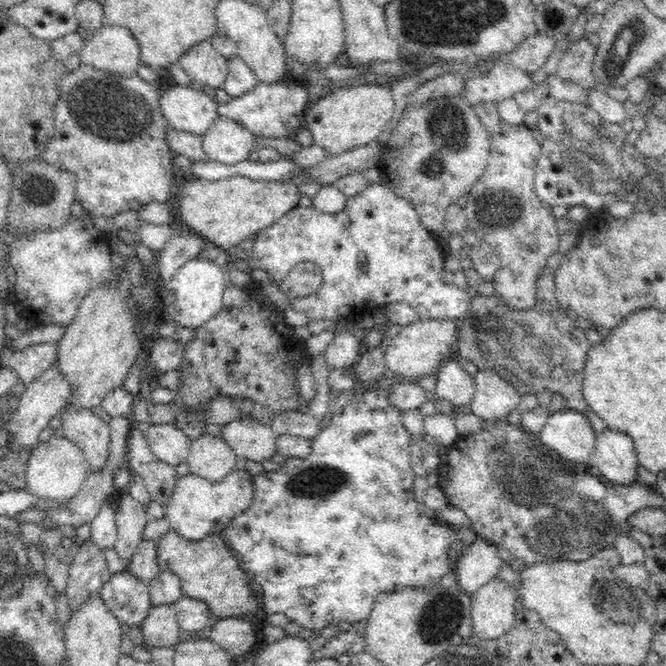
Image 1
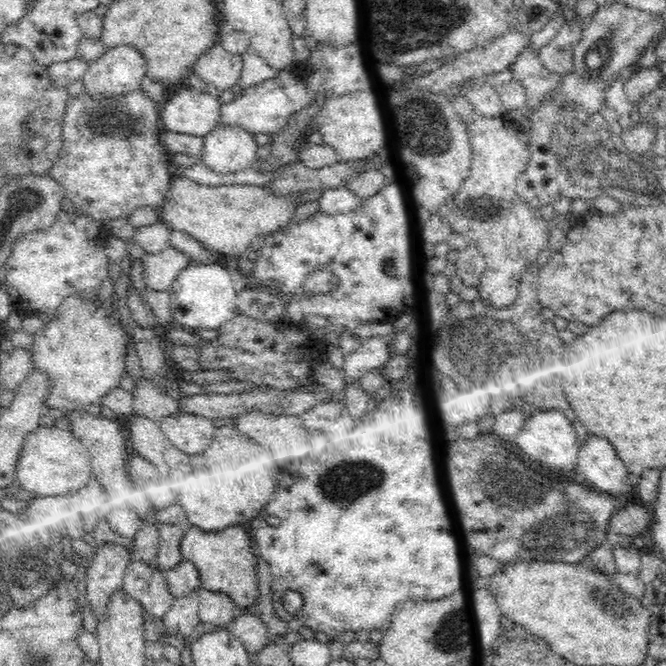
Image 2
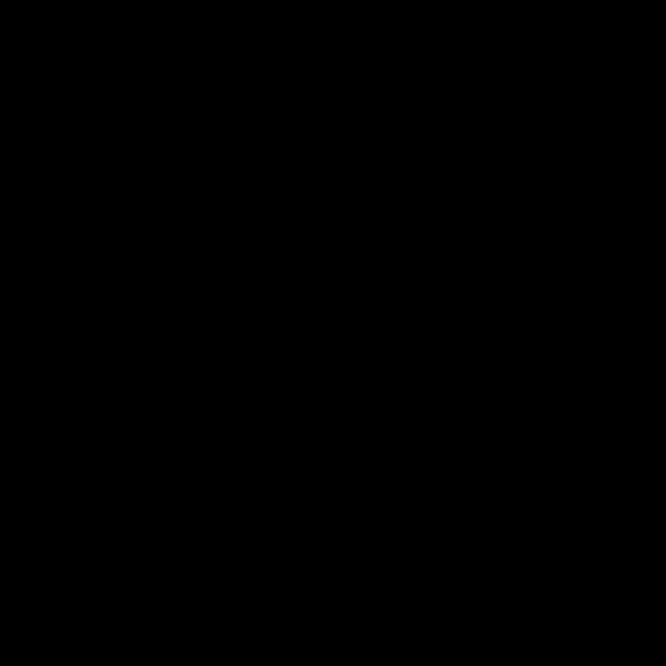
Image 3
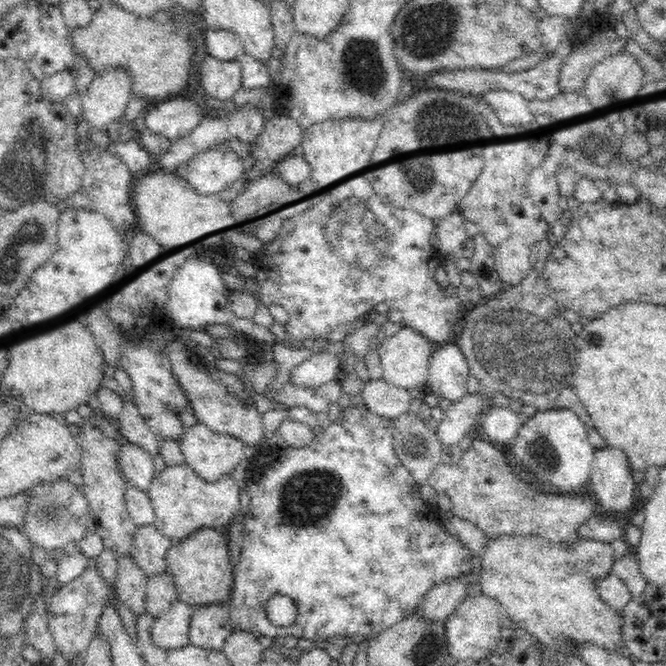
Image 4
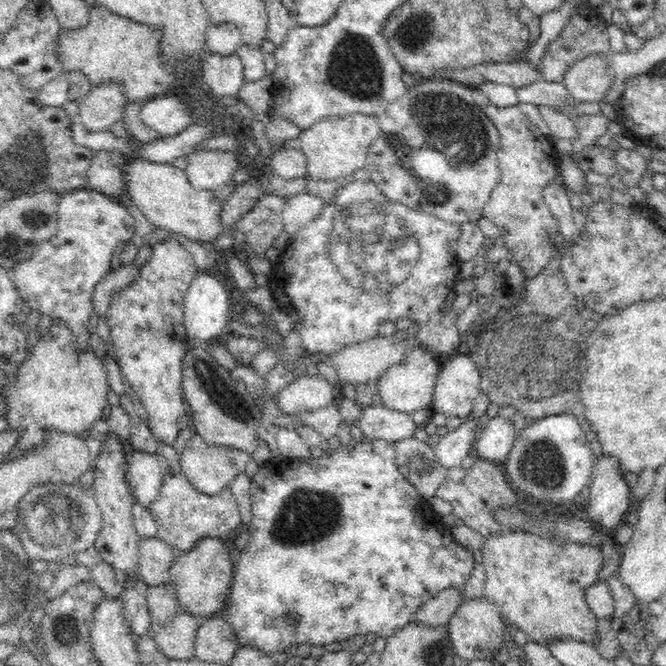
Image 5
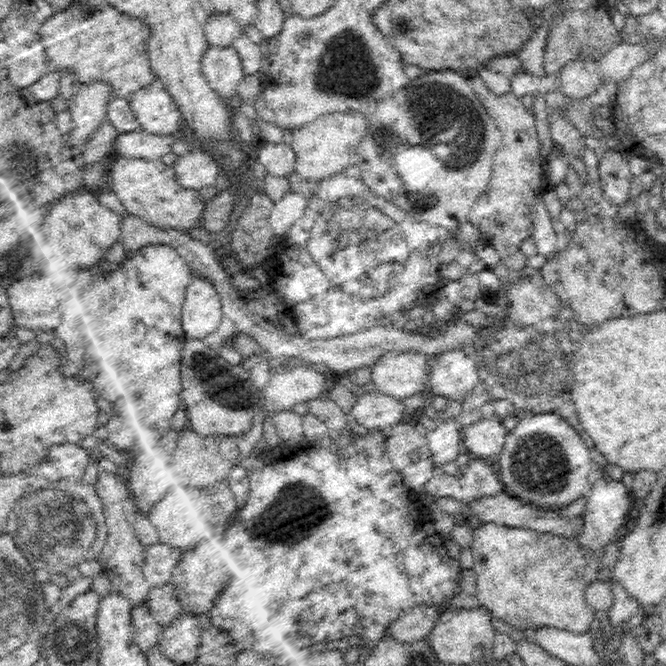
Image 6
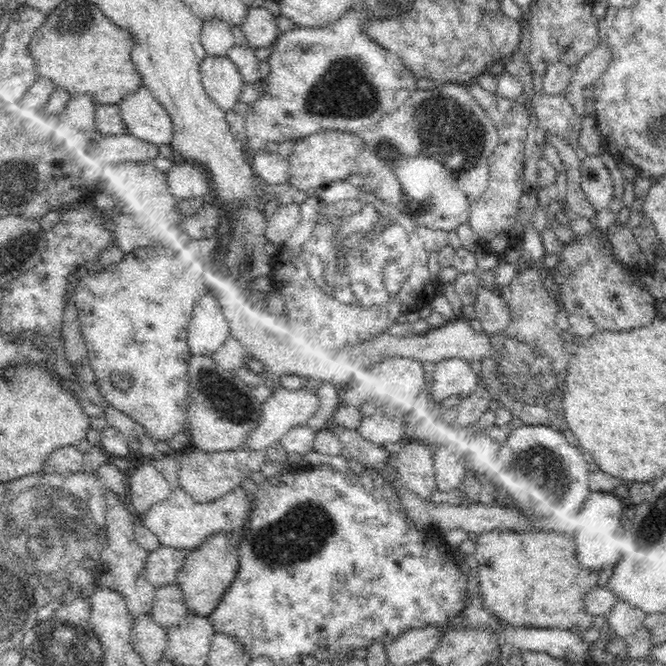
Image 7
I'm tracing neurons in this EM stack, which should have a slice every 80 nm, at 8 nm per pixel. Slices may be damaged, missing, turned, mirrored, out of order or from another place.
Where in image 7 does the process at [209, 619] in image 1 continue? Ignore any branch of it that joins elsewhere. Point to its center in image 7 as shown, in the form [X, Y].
[227, 655]

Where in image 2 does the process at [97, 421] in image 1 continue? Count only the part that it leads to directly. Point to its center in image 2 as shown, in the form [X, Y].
[107, 447]

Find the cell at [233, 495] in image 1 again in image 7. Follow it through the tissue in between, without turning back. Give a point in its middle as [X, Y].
[182, 524]

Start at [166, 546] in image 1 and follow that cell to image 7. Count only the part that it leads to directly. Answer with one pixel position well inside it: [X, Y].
[210, 569]

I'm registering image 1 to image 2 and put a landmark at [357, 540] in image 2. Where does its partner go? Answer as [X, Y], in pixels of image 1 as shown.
[332, 541]

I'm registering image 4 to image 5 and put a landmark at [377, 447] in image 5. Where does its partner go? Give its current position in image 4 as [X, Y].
[373, 428]

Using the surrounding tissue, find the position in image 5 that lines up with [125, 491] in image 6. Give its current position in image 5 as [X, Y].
[124, 486]

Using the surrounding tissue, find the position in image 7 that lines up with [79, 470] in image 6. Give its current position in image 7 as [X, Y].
[72, 472]

